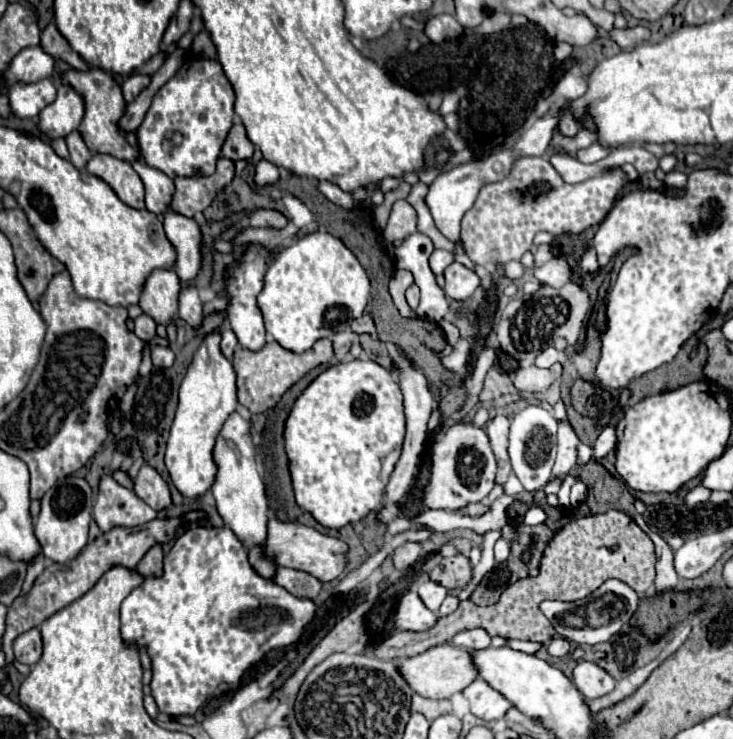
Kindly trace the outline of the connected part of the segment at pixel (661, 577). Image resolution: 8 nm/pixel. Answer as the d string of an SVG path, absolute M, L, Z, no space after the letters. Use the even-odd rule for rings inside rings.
M637 515L635 523L655 543L655 553L657 553L657 577L655 577L655 585L657 585L657 593L663 593L667 589L677 589L677 573L675 573L675 567L673 567L673 549L669 547L669 543L659 533L649 529L649 525L643 521L643 517Z

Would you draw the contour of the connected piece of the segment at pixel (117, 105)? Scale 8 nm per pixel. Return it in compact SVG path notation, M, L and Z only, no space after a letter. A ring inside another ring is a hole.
M91 69L91 71L67 71L61 79L63 79L63 83L73 85L85 97L85 117L79 125L79 133L81 133L85 145L89 147L89 151L107 153L107 155L113 155L113 157L127 161L127 163L139 161L141 149L139 149L137 135L125 133L119 127L119 119L125 115L127 103L123 99L121 87L113 79L113 75L103 69Z

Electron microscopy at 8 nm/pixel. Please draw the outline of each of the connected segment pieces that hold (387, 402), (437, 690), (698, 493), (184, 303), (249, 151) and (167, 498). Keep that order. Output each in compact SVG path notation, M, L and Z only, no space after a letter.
M353 359L349 363L343 365L333 365L329 369L325 369L321 375L317 375L309 387L295 399L293 409L285 421L285 431L283 431L283 439L285 439L285 453L289 457L289 471L291 471L291 479L293 479L293 491L295 491L295 499L297 505L303 511L309 511L323 527L343 527L347 523L359 521L361 517L365 517L369 511L375 511L381 501L383 501L383 491L385 485L389 481L389 475L401 455L401 445L403 445L403 437L405 437L405 413L403 413L403 393L401 387L397 383L397 377L387 371L385 367L381 367L379 363L371 361L371 359Z
M447 643L435 645L421 655L413 655L413 657L403 659L399 663L399 673L403 675L403 679L409 683L409 687L415 693L429 697L429 699L451 697L451 695L459 693L461 689L465 689L465 685L469 685L477 677L477 669L473 667L469 651L459 649L455 645L447 645Z
M699 485L699 487L691 489L691 491L685 495L685 503L687 503L687 505L697 505L697 503L709 501L709 497L711 497L711 491L709 491L707 487Z
M195 287L181 289L181 295L179 295L179 317L191 327L199 327L201 325L203 303L201 303Z
M235 121L227 139L225 139L225 145L223 145L223 155L237 161L237 159L249 159L253 155L253 143L249 141L247 137L247 131L243 127L241 121Z
M147 463L139 469L139 475L133 483L133 491L137 497L141 497L147 505L151 505L157 511L167 509L171 505L171 495L165 479Z

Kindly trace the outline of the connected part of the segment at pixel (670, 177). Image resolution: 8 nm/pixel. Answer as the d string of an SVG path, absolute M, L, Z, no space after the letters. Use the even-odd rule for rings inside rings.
M671 171L671 173L667 173L665 175L665 185L669 185L669 187L675 187L675 189L681 189L681 187L685 187L685 181L687 181L687 175L683 173L683 171Z

